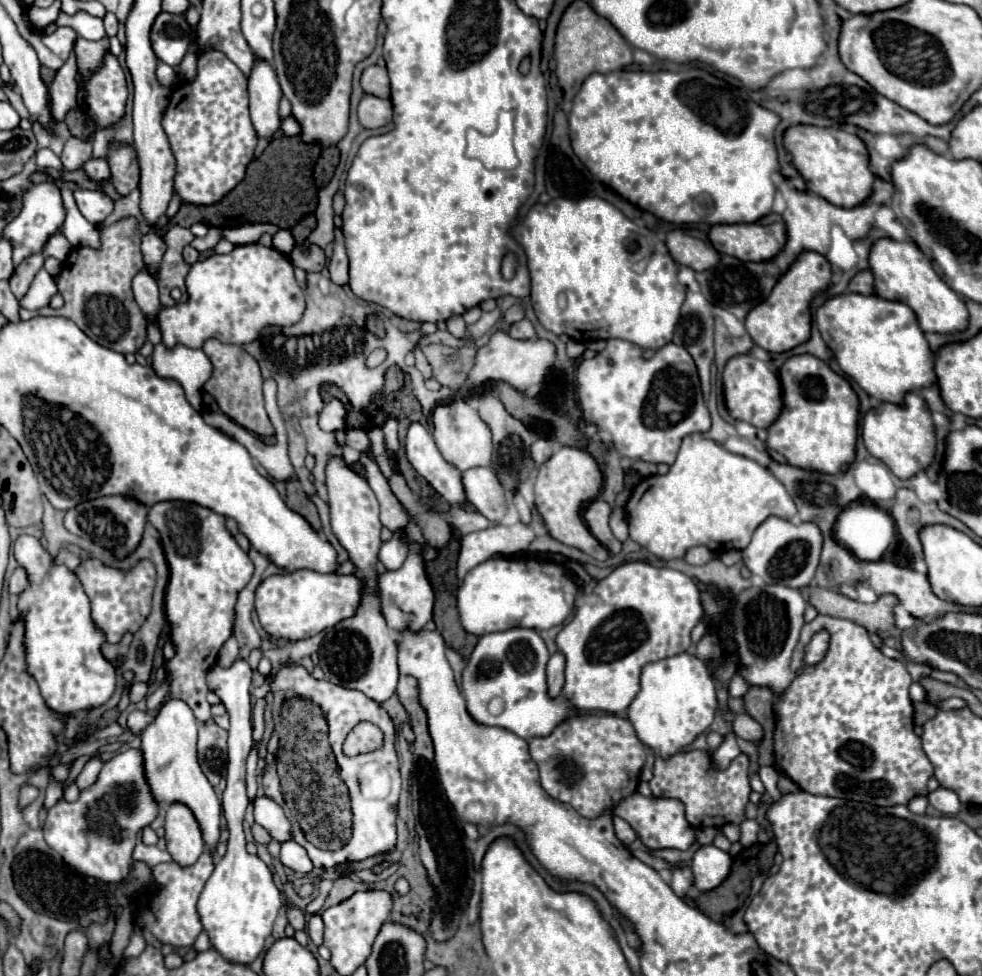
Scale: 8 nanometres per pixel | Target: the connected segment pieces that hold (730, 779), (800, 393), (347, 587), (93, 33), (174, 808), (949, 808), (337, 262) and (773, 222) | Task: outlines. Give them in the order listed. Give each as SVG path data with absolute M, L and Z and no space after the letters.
M691 750L679 752L669 760L655 758L653 778L649 782L655 798L675 798L685 804L687 822L693 828L703 826L725 826L725 824L741 824L745 820L745 804L749 802L749 760L745 754L739 754L727 770L717 770L707 752Z
M811 354L791 356L781 366L779 380L783 390L783 410L767 428L767 446L797 468L823 474L845 472L855 460L859 414L859 400L849 382L835 374L827 362Z
M297 570L293 574L277 574L263 580L255 594L255 610L259 614L261 626L275 638L285 640L303 640L309 636L319 634L325 628L333 628L339 624L339 620L347 620L355 616L359 602L363 596L363 580L357 574L351 576L339 576L339 574L319 574L313 570Z
M61 12L55 24L57 26L71 26L85 40L101 40L103 38L103 20L95 18L87 12L77 12L75 16L67 16Z
M169 804L165 816L165 840L167 852L181 866L191 866L197 862L203 852L201 828L195 820L195 814L185 804Z
M937 788L935 792L929 792L929 802L931 802L931 806L935 806L939 812L943 812L947 816L955 816L963 808L959 796L947 788Z
M335 230L335 250L333 256L327 264L331 280L339 286L345 286L349 282L349 260L347 260L347 252L345 252L345 242L343 242L343 234L341 230Z
M767 214L753 224L715 224L709 230L709 242L721 254L735 256L743 262L761 262L773 258L785 244L785 224L779 214Z

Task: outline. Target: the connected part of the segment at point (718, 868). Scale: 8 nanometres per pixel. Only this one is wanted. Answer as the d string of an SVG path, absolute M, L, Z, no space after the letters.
M713 844L701 846L693 860L691 860L691 870L695 878L695 888L697 890L713 890L717 888L729 874L731 868L731 856Z

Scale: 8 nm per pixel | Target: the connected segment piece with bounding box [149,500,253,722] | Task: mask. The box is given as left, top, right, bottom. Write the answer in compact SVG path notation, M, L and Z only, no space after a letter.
M179 500L159 502L149 508L149 522L161 534L171 568L165 594L165 614L175 644L175 658L167 664L171 678L169 696L185 700L195 712L195 718L205 722L211 718L211 706L205 700L205 676L215 664L221 646L233 634L237 594L251 580L253 564L235 538L225 530L225 518L209 508Z

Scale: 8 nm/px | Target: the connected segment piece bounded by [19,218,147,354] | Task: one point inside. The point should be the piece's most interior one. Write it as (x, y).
(96, 284)

